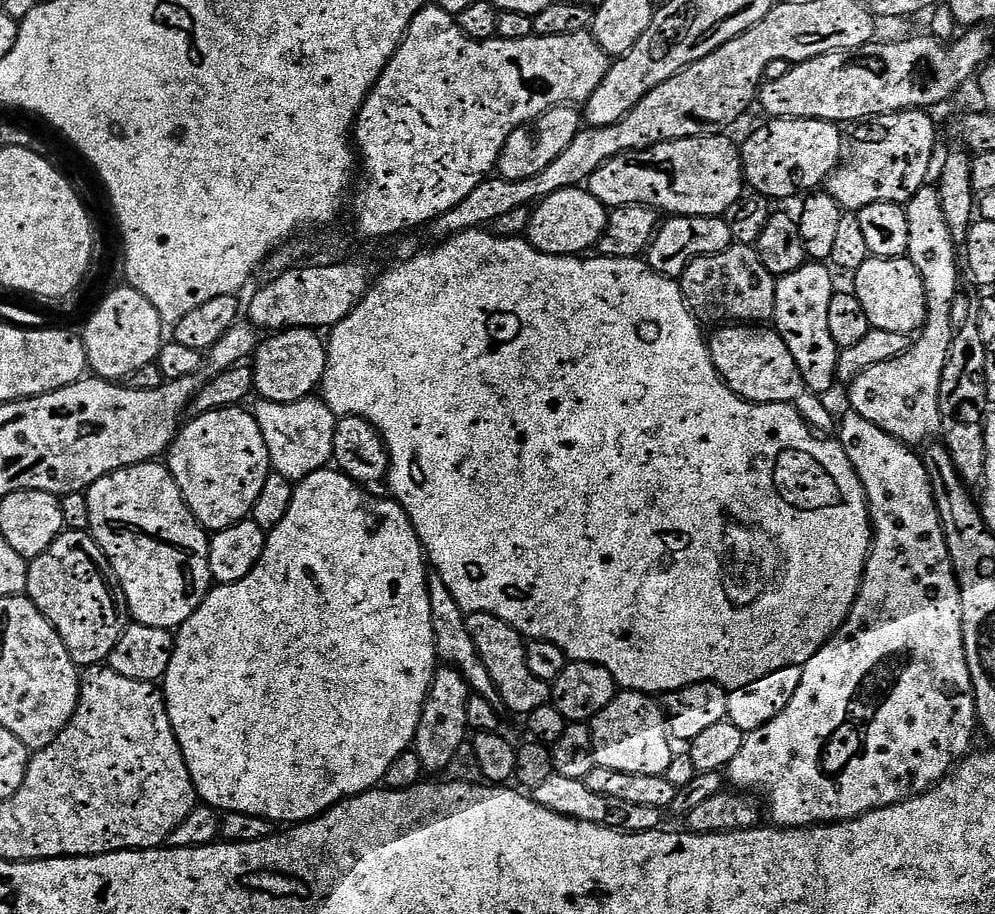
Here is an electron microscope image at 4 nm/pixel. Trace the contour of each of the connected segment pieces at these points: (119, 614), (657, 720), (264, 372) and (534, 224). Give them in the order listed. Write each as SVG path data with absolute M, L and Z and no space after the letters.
M67 530L61 532L58 539L49 546L41 556L35 557L28 565L28 591L26 593L28 599L34 602L34 606L38 606L38 610L46 617L54 626L54 630L62 638L62 642L66 646L66 650L72 655L72 661L77 666L100 666L105 663L110 654L110 650L114 650L114 646L118 642L118 638L124 632L130 623L130 613L124 602L124 593L120 591L120 584L116 581L114 570L110 566L110 562L106 558L106 554L98 546L98 542L88 532L69 532Z
M617 691L616 697L590 721L594 738L594 758L598 768L622 770L622 774L663 776L674 755L674 741L664 719L664 710L651 695Z
M285 328L267 338L269 340L259 341L250 364L252 382L259 399L279 404L309 399L319 389L326 370L328 350L325 337L310 328Z
M587 187L558 190L531 209L526 239L539 252L551 256L580 256L599 245L600 235L606 230L608 214L609 209L598 202L598 198L591 196Z

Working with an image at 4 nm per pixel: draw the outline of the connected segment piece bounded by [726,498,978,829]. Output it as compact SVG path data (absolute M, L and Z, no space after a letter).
M934 498L922 500L922 506L868 506L868 518L872 521L872 548L864 567L864 577L856 595L850 614L843 626L814 654L814 658L802 665L802 682L794 698L778 718L766 722L758 730L747 733L742 742L742 750L734 757L726 769L727 779L733 789L745 794L764 796L766 812L772 815L771 823L777 828L810 828L817 824L839 824L842 820L853 820L876 808L894 806L912 796L921 796L930 788L935 788L953 767L973 751L972 739L978 736L976 719L976 695L972 689L970 666L966 662L964 649L964 623L962 622L962 598L952 568L952 559L946 546L942 522L938 518L938 506Z

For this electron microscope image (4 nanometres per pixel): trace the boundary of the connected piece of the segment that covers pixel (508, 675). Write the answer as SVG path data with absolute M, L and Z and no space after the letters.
M472 610L467 613L470 638L474 638L474 646L486 666L490 670L490 678L494 678L494 686L502 698L505 709L510 713L527 714L538 710L538 706L549 703L552 698L550 685L534 678L526 666L526 640L516 629L511 628L502 618L494 614L486 614L482 610Z

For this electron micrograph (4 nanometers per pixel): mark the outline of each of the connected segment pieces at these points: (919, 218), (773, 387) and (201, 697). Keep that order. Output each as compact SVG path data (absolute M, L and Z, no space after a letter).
M920 188L906 207L910 222L907 259L911 260L918 274L922 274L928 316L922 331L902 355L870 366L870 370L862 370L862 374L851 380L847 388L851 411L866 418L866 422L874 422L878 430L886 430L886 434L902 444L924 446L935 437L932 435L940 432L942 370L946 370L946 358L950 354L954 335L952 311L956 308L956 291L960 288L962 268L958 263L958 246L950 234L950 226L946 226L938 188Z
M720 326L713 336L707 337L708 353L718 370L718 374L728 383L734 394L748 400L751 404L790 404L795 405L800 395L805 395L804 379L794 362L794 354L786 347L786 342L772 326Z
M332 466L318 470L314 474L307 476L305 480L299 481L292 489L292 501L290 502L290 510L286 510L286 518L282 518L282 522L278 522L278 526L274 526L267 533L264 549L262 550L262 558L258 558L254 570L250 570L250 574L246 574L246 578L242 578L233 584L216 584L209 591L208 597L198 606L198 610L194 610L194 614L190 614L190 618L184 624L181 624L175 633L176 645L174 646L174 654L170 658L170 666L166 670L162 681L164 704L168 708L170 726L174 730L176 741L182 750L182 758L186 762L186 770L190 770L190 778L192 779L192 785L196 787L197 797L207 804L208 807L215 808L221 813L237 812L247 816L261 816L262 819L273 821L277 825L295 826L302 824L306 820L312 820L316 816L321 816L324 811L328 808L333 808L341 800L346 800L350 796L356 796L360 792L371 792L373 788L383 781L387 770L394 765L394 760L413 747L420 715L432 685L432 676L438 667L436 647L434 646L434 626L430 618L430 594L428 593L430 568L426 563L424 548L420 545L418 534L414 530L414 526L410 522L404 507L391 498L383 500L382 497L371 496L368 492L371 491L365 490L355 480L349 478L345 472L339 471Z

